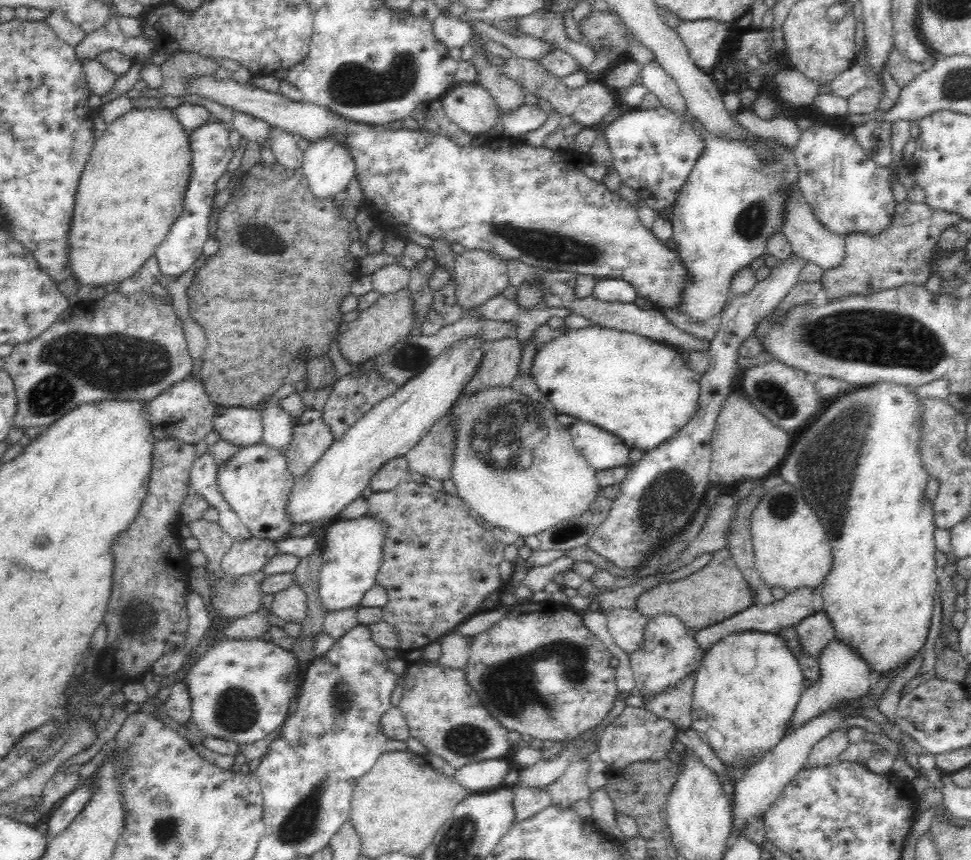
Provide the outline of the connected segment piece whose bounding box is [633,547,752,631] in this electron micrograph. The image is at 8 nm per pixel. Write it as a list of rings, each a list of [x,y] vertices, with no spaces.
[[[728,547],[711,554],[711,558],[699,570],[684,578],[662,581],[641,592],[635,600],[633,609],[647,619],[660,614],[675,616],[686,628],[698,630],[730,618],[751,604],[751,590],[743,579]]]

